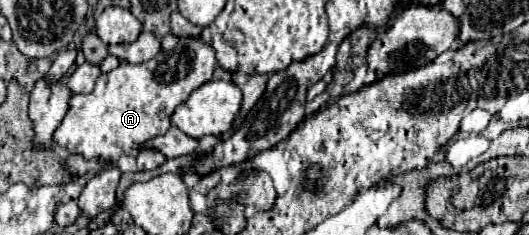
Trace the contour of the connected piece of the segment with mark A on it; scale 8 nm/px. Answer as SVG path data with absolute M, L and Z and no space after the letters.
M168 34L162 38L162 50L156 58L142 64L121 62L106 76L100 74L90 94L74 94L52 140L70 154L80 154L86 160L98 158L114 164L122 154L138 156L144 150L144 142L170 128L174 108L186 102L192 90L212 80L214 68L216 56L208 42L202 38L178 38Z

